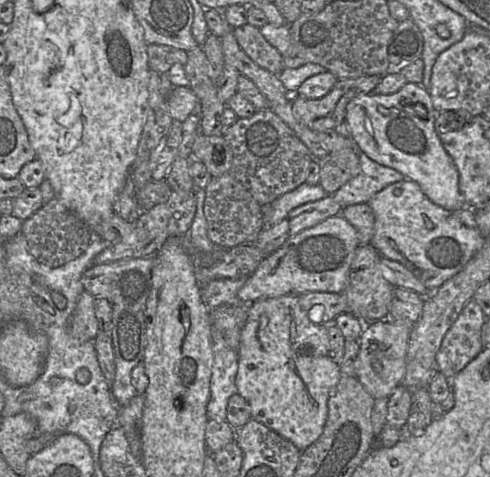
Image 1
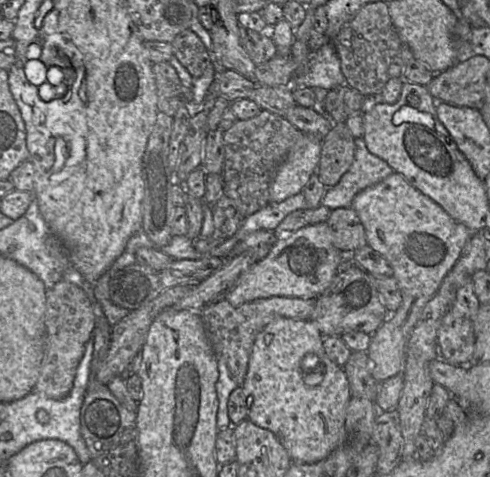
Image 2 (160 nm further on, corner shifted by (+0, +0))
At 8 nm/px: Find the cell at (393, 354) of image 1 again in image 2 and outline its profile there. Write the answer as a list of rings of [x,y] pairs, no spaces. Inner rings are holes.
[[[392,173],[388,177],[386,177],[381,182],[372,185],[361,192],[359,192],[352,201],[351,208],[355,210],[360,221],[364,227],[367,245],[374,249],[376,252],[381,254],[390,264],[393,270],[392,277],[396,280],[398,288],[402,295],[402,303],[400,307],[395,312],[388,312],[386,313],[385,321],[380,325],[380,327],[371,335],[371,342],[369,348],[367,350],[367,355],[371,362],[371,374],[374,379],[378,383],[382,383],[385,380],[397,375],[398,373],[402,372],[402,367],[404,365],[404,361],[406,358],[406,347],[407,343],[410,339],[411,333],[417,324],[425,306],[427,303],[434,297],[437,293],[443,279],[448,274],[448,272],[452,269],[452,267],[456,264],[458,259],[461,257],[468,241],[472,236],[472,231],[468,229],[464,224],[457,222],[453,218],[451,218],[448,213],[440,207],[437,203],[431,200],[428,196],[421,193],[418,189],[413,187],[402,175],[398,173]]]

